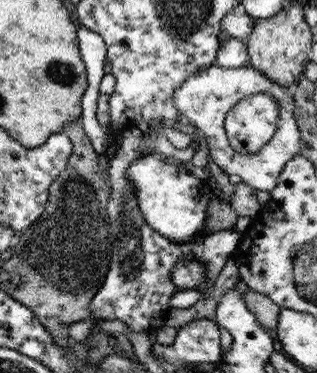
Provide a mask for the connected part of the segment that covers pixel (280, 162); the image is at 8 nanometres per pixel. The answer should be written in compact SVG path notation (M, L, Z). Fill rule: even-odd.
M218 65L210 66L194 75L190 75L186 81L174 92L173 102L178 115L188 121L188 125L194 129L191 136L185 136L178 140L185 144L186 139L204 136L209 149L209 158L219 165L229 175L240 175L243 182L260 191L272 191L277 184L280 172L301 148L301 131L295 118L295 105L293 98L294 88L280 85L252 66L227 69ZM255 93L267 93L279 103L279 118L276 131L271 140L262 147L258 153L238 153L229 144L225 133L225 117L230 108L234 107L243 97Z

